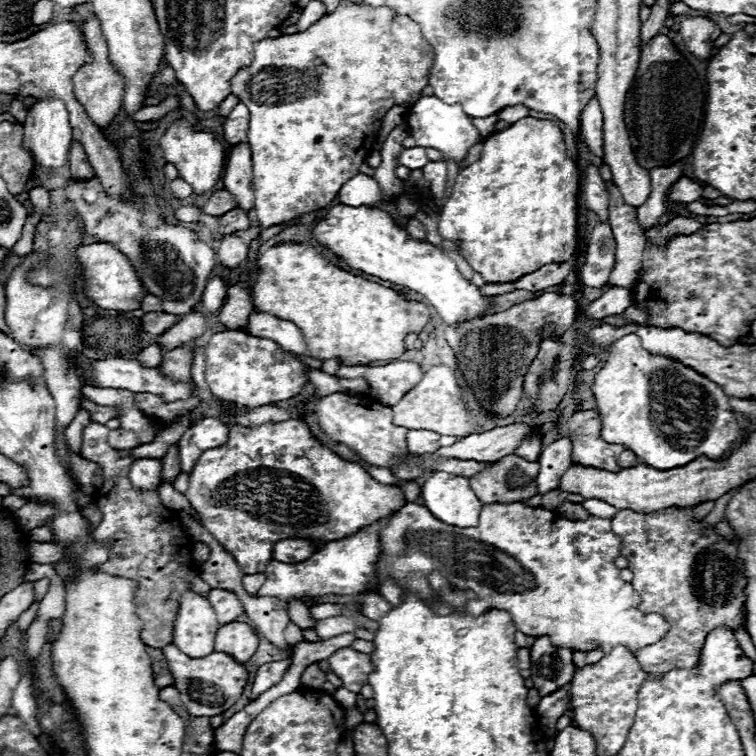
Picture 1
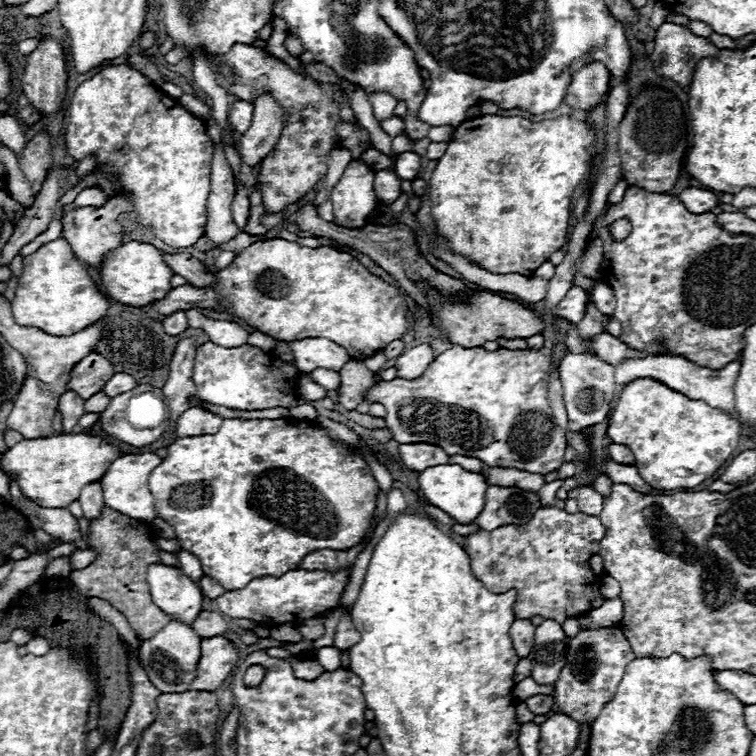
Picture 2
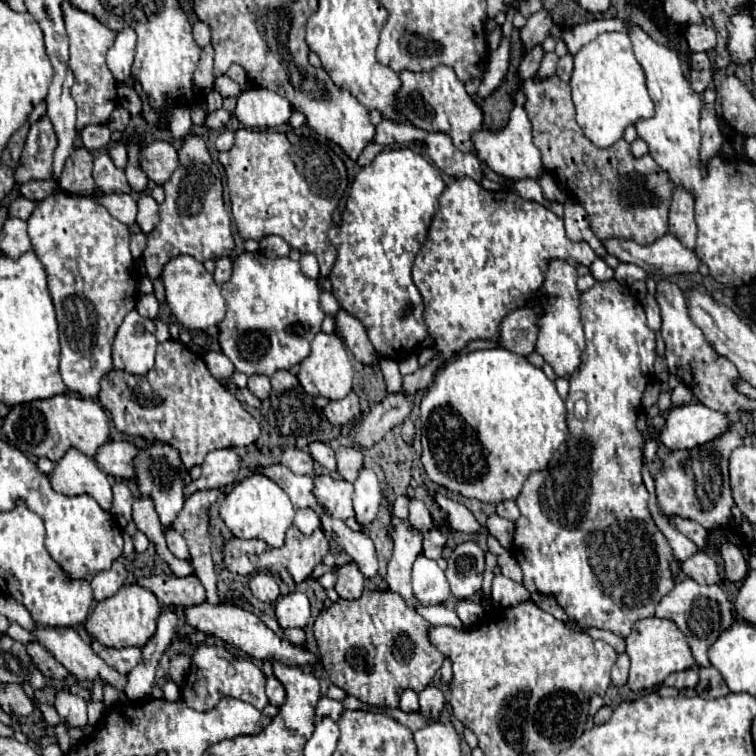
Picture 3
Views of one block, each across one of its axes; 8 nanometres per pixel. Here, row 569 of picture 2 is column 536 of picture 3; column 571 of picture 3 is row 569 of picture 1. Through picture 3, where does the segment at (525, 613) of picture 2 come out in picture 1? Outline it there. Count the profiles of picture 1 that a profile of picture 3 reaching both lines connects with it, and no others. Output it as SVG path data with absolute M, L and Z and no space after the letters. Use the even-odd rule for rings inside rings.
M412 502L412 504L402 506L402 508L392 516L390 524L382 530L382 534L380 534L380 550L382 550L382 552L380 552L380 560L378 560L378 564L376 564L378 582L384 580L388 574L392 574L400 586L420 592L422 598L432 604L432 602L434 602L432 592L430 592L428 584L422 584L422 582L426 582L426 580L424 580L424 578L412 580L410 576L412 576L414 572L422 572L422 574L424 574L424 572L430 572L430 568L440 566L438 570L446 574L446 578L450 580L450 584L452 584L454 588L476 592L478 600L472 600L472 602L468 604L470 614L478 616L478 614L486 612L488 608L506 610L506 612L512 616L516 628L518 628L520 632L524 632L526 636L544 636L544 634L548 634L548 636L552 638L552 644L558 644L558 646L564 646L564 648L570 648L570 650L584 650L584 652L588 652L588 650L592 650L594 646L602 646L602 650L608 652L608 650L612 650L612 646L624 644L624 646L628 646L628 648L634 652L636 648L642 648L642 646L646 646L646 644L652 644L652 642L660 640L660 638L664 636L664 632L668 630L668 624L664 622L664 618L662 618L660 614L642 614L642 612L638 610L640 596L636 594L636 590L634 590L628 582L622 582L622 580L620 580L620 570L614 566L614 558L620 554L620 538L616 538L616 534L614 534L614 530L612 530L612 520L610 520L610 518L596 518L596 516L590 516L590 518L586 518L586 520L566 520L566 518L558 518L556 512L546 510L546 508L542 508L542 506L530 508L530 506L526 506L526 504L508 504L508 506L488 504L488 506L484 506L482 512L480 512L480 524L478 524L476 528L458 528L458 526L448 526L448 524L440 522L438 518L434 518L434 516L428 512L426 506L418 506L418 504Z

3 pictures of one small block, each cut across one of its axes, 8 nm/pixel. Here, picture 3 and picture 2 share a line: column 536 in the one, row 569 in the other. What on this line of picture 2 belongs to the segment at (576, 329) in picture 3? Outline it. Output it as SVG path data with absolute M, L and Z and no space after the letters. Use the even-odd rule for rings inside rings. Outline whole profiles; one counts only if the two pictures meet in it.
M352 566L338 572L328 570L288 570L282 576L262 576L254 578L246 588L232 590L216 598L218 610L228 618L246 618L264 624L286 624L308 620L312 616L324 614L336 608L344 596L344 590L350 582Z

